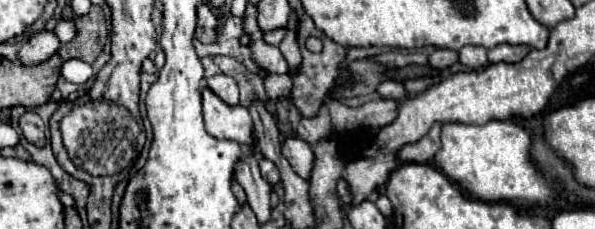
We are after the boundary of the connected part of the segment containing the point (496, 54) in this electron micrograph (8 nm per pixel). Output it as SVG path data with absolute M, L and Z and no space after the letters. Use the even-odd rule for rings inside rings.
M498 45L488 51L488 61L506 61L506 63L518 63L528 55L528 45Z

